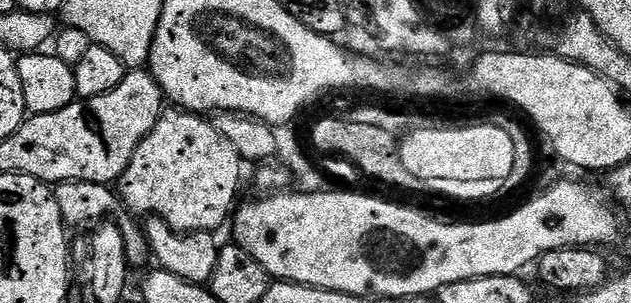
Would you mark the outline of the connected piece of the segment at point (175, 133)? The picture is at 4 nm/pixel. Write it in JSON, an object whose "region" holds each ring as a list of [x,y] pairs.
{"region":[[[167,109],[141,145],[137,145],[133,161],[129,161],[125,173],[117,181],[117,191],[122,202],[140,216],[164,219],[175,231],[215,233],[226,219],[228,222],[232,218],[236,210],[235,198],[239,195],[239,178],[243,175],[243,167],[244,160],[239,158],[237,149],[233,149],[229,137],[221,137],[210,118],[182,109]]]}

